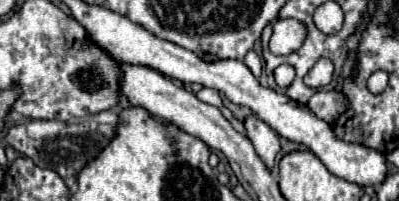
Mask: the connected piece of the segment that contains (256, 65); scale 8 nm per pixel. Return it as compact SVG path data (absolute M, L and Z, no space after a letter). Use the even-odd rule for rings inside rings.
M254 50L249 51L243 59L243 62L248 65L255 77L260 78L262 72L262 64L260 57L255 54Z

